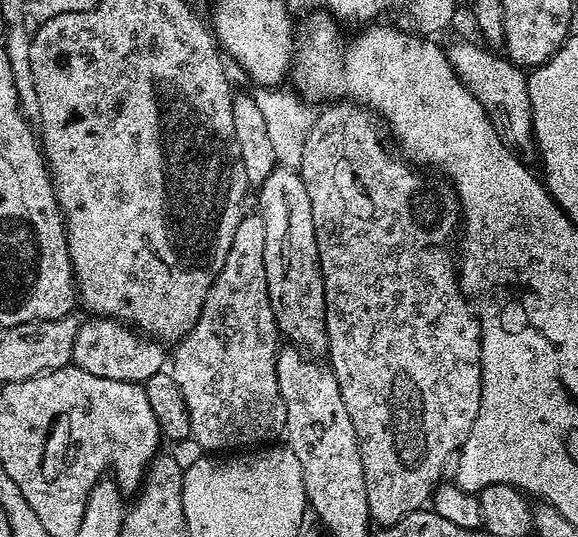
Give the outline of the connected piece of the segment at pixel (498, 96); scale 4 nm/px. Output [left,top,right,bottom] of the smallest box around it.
[445,40,537,155]

